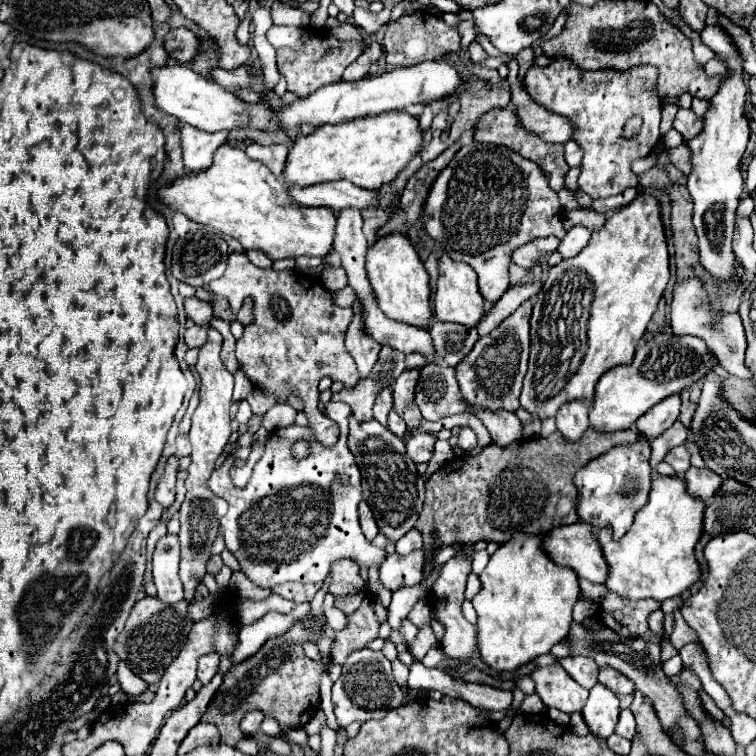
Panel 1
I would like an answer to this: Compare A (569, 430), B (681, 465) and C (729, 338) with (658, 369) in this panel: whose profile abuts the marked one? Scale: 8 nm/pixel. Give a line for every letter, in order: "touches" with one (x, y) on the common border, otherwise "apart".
A: touches (587, 414)
B: apart
C: touches (700, 338)

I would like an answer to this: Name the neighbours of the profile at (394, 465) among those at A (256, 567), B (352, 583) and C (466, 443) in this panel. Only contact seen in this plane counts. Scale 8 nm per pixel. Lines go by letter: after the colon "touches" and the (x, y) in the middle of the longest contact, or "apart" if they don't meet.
A: touches (354, 458)
B: apart
C: apart

